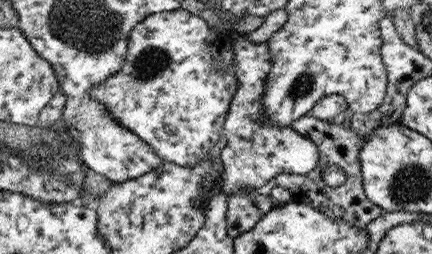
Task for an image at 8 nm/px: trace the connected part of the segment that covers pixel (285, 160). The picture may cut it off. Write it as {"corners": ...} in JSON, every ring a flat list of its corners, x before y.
{"corners":[[231,32,231,47,233,48,235,70,240,80,239,92,236,93,227,122,223,126,223,136,227,139,226,146,222,148,221,159,223,162,223,185,221,192,236,194,240,190,252,187,259,192,267,189,271,179,279,175,305,175,319,164,319,150,314,142,296,132,290,127,279,127,274,123,260,122,264,115,263,94,267,83,267,76,271,74,274,63,271,61,271,50,267,43,256,44,250,42,242,34]]}

